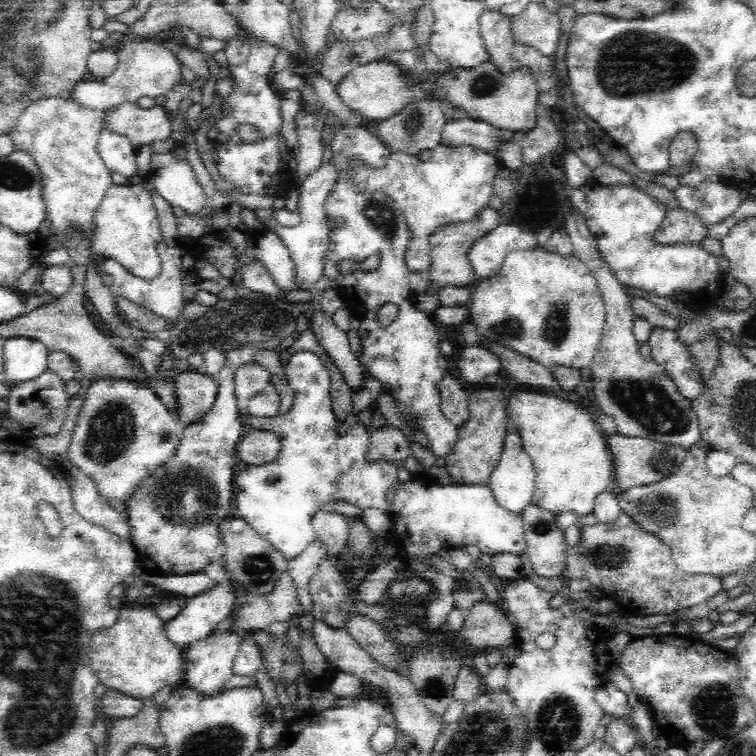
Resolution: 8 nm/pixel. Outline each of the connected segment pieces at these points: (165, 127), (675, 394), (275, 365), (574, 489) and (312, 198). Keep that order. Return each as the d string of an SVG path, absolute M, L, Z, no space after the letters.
M124 102L120 108L102 112L102 116L108 130L130 138L136 152L146 144L152 146L154 142L166 142L172 136L172 122L168 120L168 112L160 102L150 110Z
M572 206L572 216L566 220L566 232L572 240L574 256L580 258L592 276L598 282L598 290L602 292L602 300L606 306L606 326L604 326L604 338L598 348L598 354L594 362L590 364L590 380L594 386L594 398L596 404L604 410L604 414L612 416L618 434L624 438L644 438L644 440L656 440L664 442L668 446L684 448L684 452L690 452L692 448L702 446L702 430L700 420L692 408L692 404L676 390L676 384L666 376L664 368L658 366L652 358L642 354L642 348L634 338L634 310L630 306L630 296L622 288L622 284L616 280L610 266L604 262L596 248L596 238L592 230L588 230L586 218Z
M260 348L260 350L254 350L254 364L262 366L270 378L272 378L272 384L274 388L278 390L282 402L280 402L280 408L278 408L278 416L286 414L292 404L294 404L294 392L290 390L290 386L286 384L286 374L284 374L284 368L280 364L280 352L278 350L268 350L268 348Z
M538 390L514 392L506 402L510 404L508 416L512 418L512 426L520 432L524 452L532 458L536 472L532 504L552 516L574 512L580 518L588 518L588 514L594 514L600 494L614 490L616 464L608 450L608 436L592 420L592 414L570 400L560 400Z
M324 164L318 170L314 170L302 184L300 184L300 202L298 202L298 214L300 214L300 222L292 228L274 228L272 232L278 234L284 240L284 246L288 248L288 252L292 254L292 260L296 264L296 272L300 282L312 290L314 284L324 276L324 256L330 248L330 230L326 226L326 210L324 210L324 200L330 196L330 186L336 184L338 180L338 172L334 168L334 164Z

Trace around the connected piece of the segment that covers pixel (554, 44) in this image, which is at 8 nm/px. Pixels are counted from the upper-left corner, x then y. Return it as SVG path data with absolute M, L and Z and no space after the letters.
M528 4L528 8L512 18L512 36L516 44L534 46L546 58L554 58L560 42L562 24L554 12L540 4Z

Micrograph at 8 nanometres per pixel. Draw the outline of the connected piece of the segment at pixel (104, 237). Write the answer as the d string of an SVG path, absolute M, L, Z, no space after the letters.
M112 184L98 210L92 216L92 236L90 254L102 256L102 260L118 262L128 274L142 280L154 280L160 274L160 220L154 198L144 188L144 184L116 186Z

